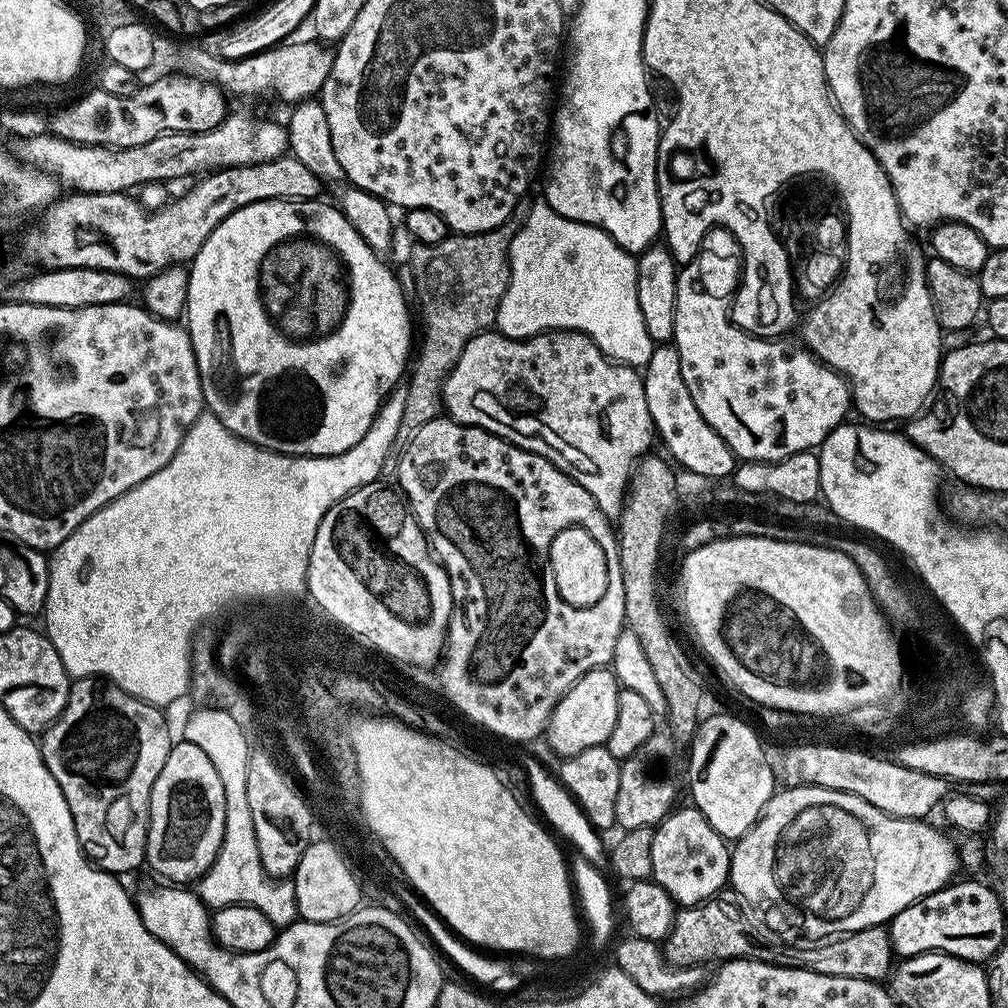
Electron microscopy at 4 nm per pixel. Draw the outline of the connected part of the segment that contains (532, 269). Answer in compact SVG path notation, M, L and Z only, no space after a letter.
M537 198L536 201L533 199L528 205L528 213L524 219L524 225L518 230L518 234L510 246L508 257L510 258L512 273L510 274L510 282L508 283L506 294L500 299L495 323L495 327L503 336L509 336L515 340L525 340L526 337L537 336L540 332L555 332L557 330L562 332L581 332L592 339L598 346L598 350L605 352L607 356L618 364L629 364L631 368L642 370L650 362L654 341L650 338L650 334L646 334L646 322L642 322L642 310L638 306L637 257L622 246L618 246L618 242L614 242L614 238L610 238L610 234L606 234L602 229L596 228L592 224L583 224L577 220L566 218L562 214L555 212L547 200Z

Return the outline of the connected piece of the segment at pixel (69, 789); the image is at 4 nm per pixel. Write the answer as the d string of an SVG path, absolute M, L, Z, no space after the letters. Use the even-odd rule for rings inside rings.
M76 678L72 680L72 689L70 690L68 701L62 710L62 714L53 724L48 726L42 734L42 739L39 741L42 758L46 762L50 774L54 774L54 782L58 782L58 786L62 790L62 794L66 798L66 806L70 806L70 814L74 818L74 830L78 834L78 842L82 846L84 855L104 872L113 874L132 872L139 864L143 865L145 863L146 857L144 851L146 850L146 842L148 841L148 807L150 806L150 794L154 790L154 782L158 778L162 766L166 766L166 758L170 754L174 743L172 732L168 729L168 720L160 712L163 711L157 705L148 704L145 700L139 700L137 696L132 696L126 690L118 687L117 684L105 682L100 678Z

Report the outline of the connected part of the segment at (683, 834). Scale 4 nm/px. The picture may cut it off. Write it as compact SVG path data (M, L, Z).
M695 806L687 807L677 807L655 825L650 846L651 879L662 886L680 908L701 904L725 891L732 861L729 841L706 822Z

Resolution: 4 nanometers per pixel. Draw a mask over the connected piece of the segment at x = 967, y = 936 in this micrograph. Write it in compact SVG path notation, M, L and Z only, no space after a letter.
M964 880L961 884L953 882L906 906L906 910L890 921L891 951L900 958L920 956L924 952L945 952L959 960L987 962L1006 938L1004 920L1006 913L991 883L979 884L976 880Z

